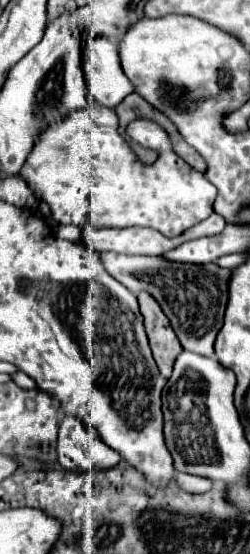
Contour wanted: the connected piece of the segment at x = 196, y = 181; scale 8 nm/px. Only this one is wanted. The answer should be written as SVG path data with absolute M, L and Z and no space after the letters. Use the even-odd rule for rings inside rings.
M97 103L89 105L87 109L81 109L79 113L71 113L69 117L63 119L61 125L47 127L43 137L39 139L39 145L35 145L35 149L27 157L21 169L21 175L27 181L27 185L31 183L29 189L51 207L53 221L63 223L63 225L73 223L73 225L79 225L81 229L141 225L141 227L157 229L159 233L167 237L177 237L179 233L207 219L213 213L213 201L217 195L215 187L203 173L191 169L181 157L175 155L171 139L159 123L147 117L139 117L126 129L127 135L135 143L139 143L145 149L157 151L158 158L149 167L141 165L135 159L133 151L129 149L129 145L125 143L125 139L119 135L117 129L119 129L119 121L117 121L115 111Z

